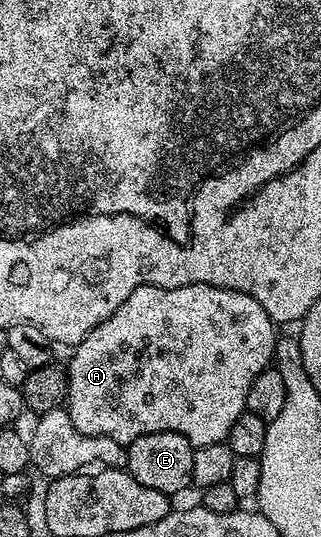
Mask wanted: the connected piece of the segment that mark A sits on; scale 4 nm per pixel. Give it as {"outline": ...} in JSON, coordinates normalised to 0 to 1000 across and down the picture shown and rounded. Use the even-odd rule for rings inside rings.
{"outline":[[[579,529],[526,540],[489,533],[433,533],[427,540],[405,544],[405,551],[393,551],[393,559],[380,559],[380,566],[340,592],[318,596],[318,603],[305,603],[305,611],[280,616],[221,654],[224,669],[209,669],[206,674],[212,683],[206,762],[218,782],[231,797],[243,797],[243,804],[268,812],[343,812],[343,819],[368,819],[389,827],[430,819],[430,812],[445,808],[508,801],[564,808],[601,834],[701,821],[717,797],[729,797],[729,782],[741,782],[741,775],[766,769],[760,754],[766,730],[779,730],[779,715],[791,715],[798,702],[838,687],[850,672],[866,628],[857,611],[863,613],[854,596],[829,581],[829,574],[816,574],[816,566],[791,559],[791,551],[766,551],[766,544],[707,540],[654,529]]]}

